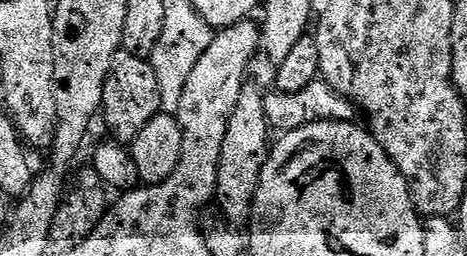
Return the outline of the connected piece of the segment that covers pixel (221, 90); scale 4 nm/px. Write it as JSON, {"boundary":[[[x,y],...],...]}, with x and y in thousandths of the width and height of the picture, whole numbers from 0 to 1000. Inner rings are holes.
{"boundary":[[[533,82],[493,98],[484,113],[467,117],[454,152],[454,168],[435,207],[435,230],[418,246],[418,277],[400,305],[400,340],[392,340],[392,387],[383,387],[383,434],[375,449],[381,480],[396,473],[388,500],[390,535],[383,578],[383,609],[368,664],[388,676],[388,707],[405,691],[405,707],[422,707],[422,754],[437,758],[422,770],[437,805],[445,805],[458,781],[465,730],[465,656],[469,652],[469,605],[478,590],[478,543],[486,527],[486,480],[495,465],[495,434],[503,434],[503,402],[512,402],[512,371],[527,344],[525,281],[533,270],[542,223],[533,211],[537,188],[546,199],[559,191],[559,121]]]}

